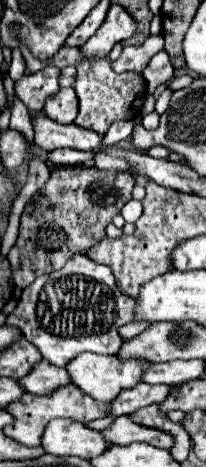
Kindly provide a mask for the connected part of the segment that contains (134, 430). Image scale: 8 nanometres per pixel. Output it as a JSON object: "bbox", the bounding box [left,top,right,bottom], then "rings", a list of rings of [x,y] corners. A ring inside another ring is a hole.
{"bbox":[103,416,175,448],"rings":[[[119,416],[107,430],[103,430],[103,434],[111,444],[123,444],[123,446],[133,442],[147,442],[159,448],[173,448],[175,444],[175,436],[171,436],[169,432],[137,424],[133,422],[131,416]]]}

